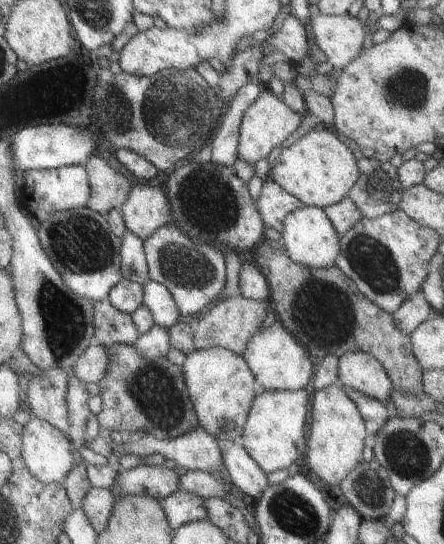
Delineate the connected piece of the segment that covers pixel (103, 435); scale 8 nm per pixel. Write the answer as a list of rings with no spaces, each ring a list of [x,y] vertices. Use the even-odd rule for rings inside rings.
[[[111,344],[105,346],[104,350],[108,354],[107,367],[103,377],[96,383],[102,403],[101,410],[96,414],[98,433],[90,443],[84,441],[86,449],[107,456],[115,442],[114,437],[121,432],[135,431],[158,440],[168,440],[176,438],[198,425],[180,366],[170,363],[165,356],[148,360],[140,356],[131,344]]]

